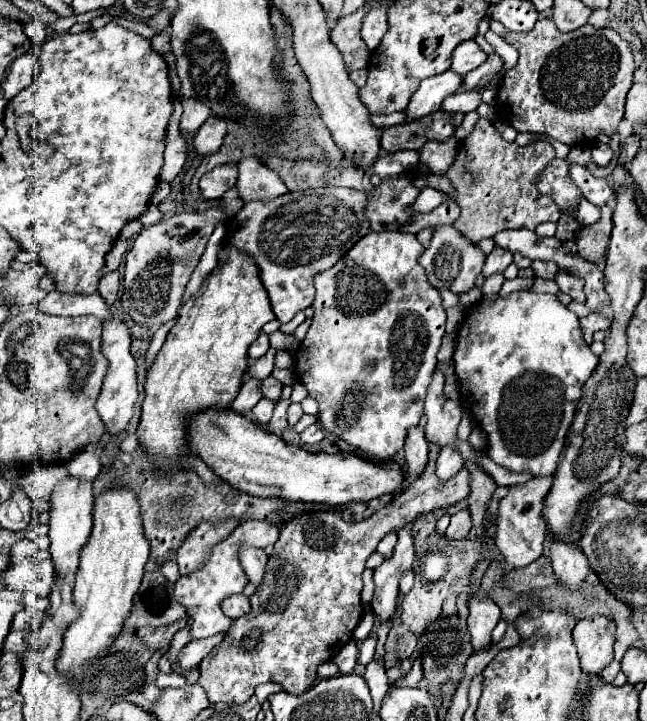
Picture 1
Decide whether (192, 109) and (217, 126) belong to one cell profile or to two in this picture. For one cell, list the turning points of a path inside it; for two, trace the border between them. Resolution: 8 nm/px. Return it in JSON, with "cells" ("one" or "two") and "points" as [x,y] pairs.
{"cells":"two","points":[[195,133],[199,130],[199,127],[201,127],[201,125],[203,125],[203,123],[205,123],[205,121],[212,114]]}

